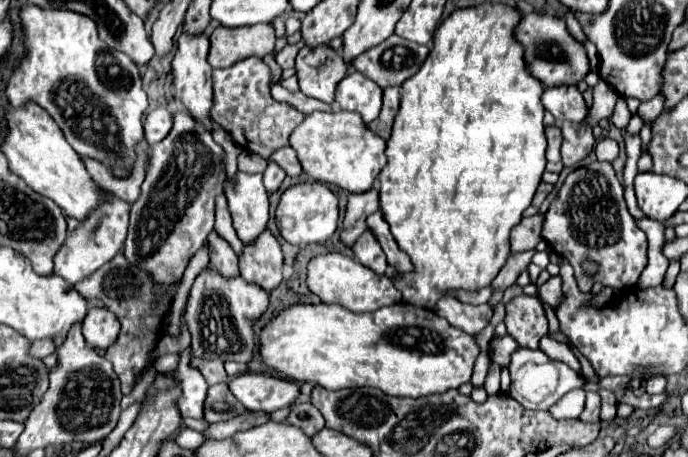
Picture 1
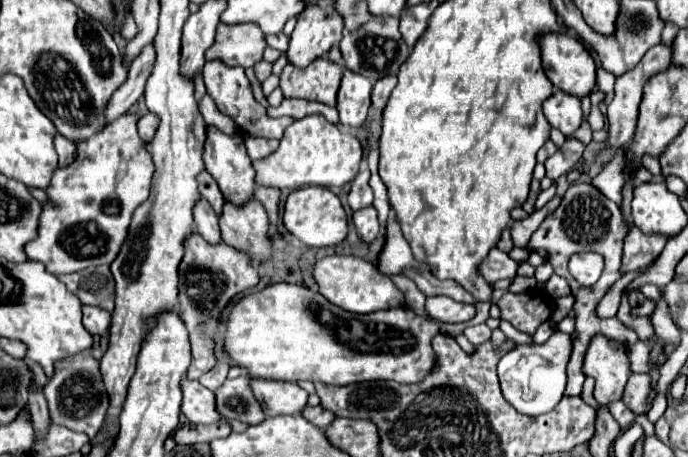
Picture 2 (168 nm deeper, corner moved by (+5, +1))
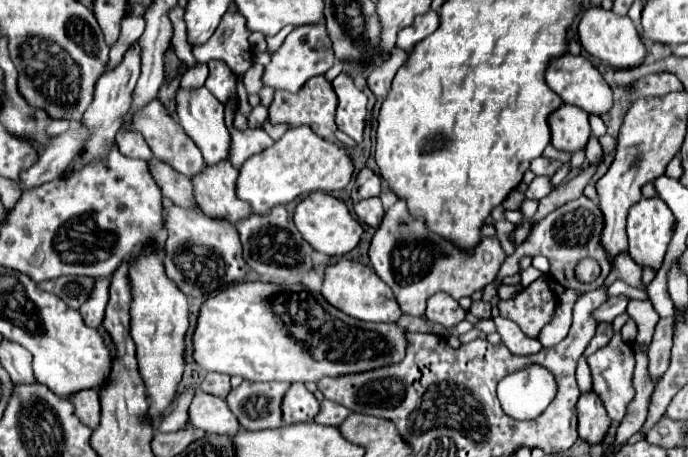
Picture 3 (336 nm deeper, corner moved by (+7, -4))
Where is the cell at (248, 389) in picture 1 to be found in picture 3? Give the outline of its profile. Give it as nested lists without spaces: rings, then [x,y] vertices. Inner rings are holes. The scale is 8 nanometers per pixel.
[[[292,384],[282,402],[284,422],[312,422],[320,412],[320,402],[304,384]]]

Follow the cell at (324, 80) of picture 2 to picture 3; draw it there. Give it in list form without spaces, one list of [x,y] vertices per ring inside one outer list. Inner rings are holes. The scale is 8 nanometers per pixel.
[[[324,76],[310,78],[300,88],[300,92],[296,96],[292,92],[286,92],[286,90],[276,90],[274,92],[274,100],[272,100],[270,108],[268,108],[266,122],[270,122],[270,124],[288,124],[288,126],[302,126],[302,124],[306,124],[320,138],[336,140],[334,138],[334,134],[336,134],[336,124],[334,124],[336,104],[338,104],[338,100],[336,100],[336,94],[332,90],[332,84]]]

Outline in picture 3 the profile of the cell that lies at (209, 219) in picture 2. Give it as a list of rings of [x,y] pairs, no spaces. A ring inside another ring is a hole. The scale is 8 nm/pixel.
[[[148,162],[150,174],[156,180],[156,184],[162,190],[162,196],[176,202],[178,206],[192,206],[194,196],[192,196],[192,182],[184,174],[176,172],[170,164],[166,162]]]

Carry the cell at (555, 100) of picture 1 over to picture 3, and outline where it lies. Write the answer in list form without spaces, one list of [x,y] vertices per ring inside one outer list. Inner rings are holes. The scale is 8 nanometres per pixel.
[[[562,104],[552,116],[550,116],[550,128],[552,128],[552,146],[562,152],[578,152],[586,148],[590,138],[590,124],[588,114],[572,104]]]

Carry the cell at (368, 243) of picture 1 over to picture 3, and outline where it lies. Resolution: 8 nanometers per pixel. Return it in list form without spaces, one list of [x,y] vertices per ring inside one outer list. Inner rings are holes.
[[[378,196],[374,198],[366,198],[366,200],[360,200],[354,204],[354,210],[358,214],[360,220],[364,220],[368,226],[372,228],[378,228],[380,226],[380,220],[384,216],[384,208],[382,208],[382,202]]]

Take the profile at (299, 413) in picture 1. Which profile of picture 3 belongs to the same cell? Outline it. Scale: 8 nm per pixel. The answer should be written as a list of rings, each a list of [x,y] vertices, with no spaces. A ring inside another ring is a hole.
[[[324,398],[324,400],[322,400],[322,410],[320,410],[320,414],[316,416],[316,422],[318,422],[318,424],[328,424],[328,426],[340,426],[340,424],[348,418],[350,412],[352,412],[352,410],[348,410],[346,406],[340,406],[340,404]]]

